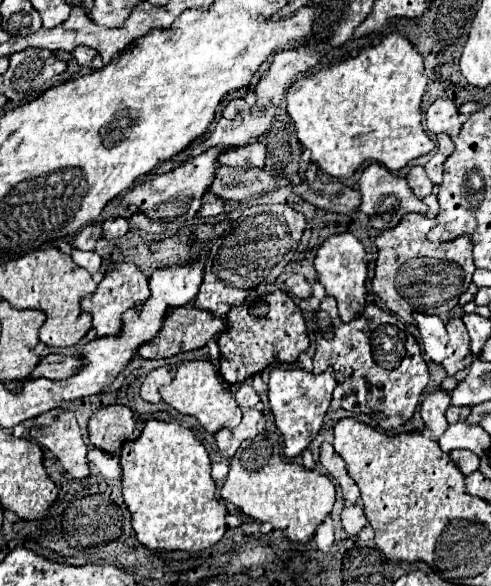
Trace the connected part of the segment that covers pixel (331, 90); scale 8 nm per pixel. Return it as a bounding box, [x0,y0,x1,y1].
[286,34,436,178]

